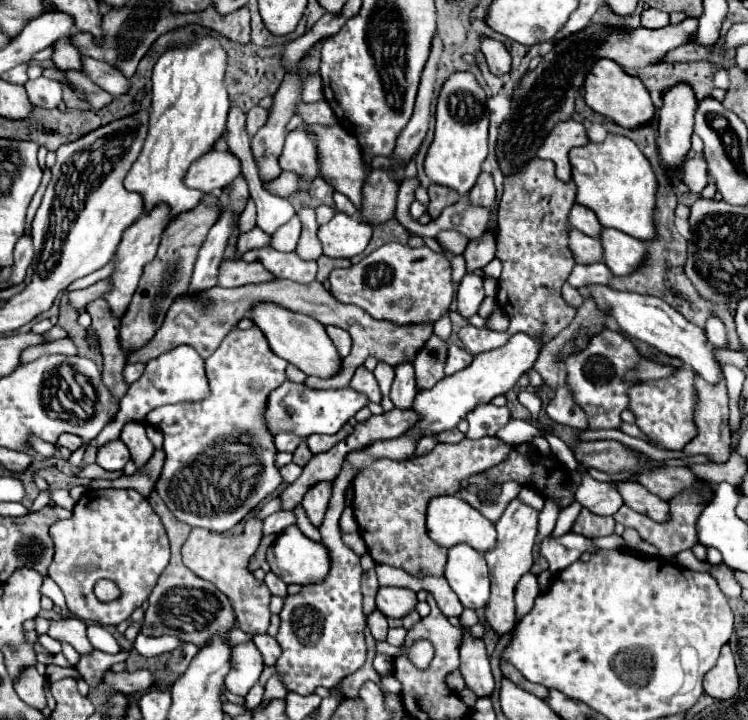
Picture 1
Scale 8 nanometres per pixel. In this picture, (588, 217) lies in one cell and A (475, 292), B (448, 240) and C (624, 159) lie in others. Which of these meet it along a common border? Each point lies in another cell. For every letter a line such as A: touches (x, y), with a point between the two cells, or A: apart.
A: apart
B: apart
C: touches (592, 212)

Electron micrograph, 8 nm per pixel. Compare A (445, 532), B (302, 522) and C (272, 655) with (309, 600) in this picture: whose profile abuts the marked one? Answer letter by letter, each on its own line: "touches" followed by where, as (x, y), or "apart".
A: apart
B: touches (320, 535)
C: touches (280, 650)

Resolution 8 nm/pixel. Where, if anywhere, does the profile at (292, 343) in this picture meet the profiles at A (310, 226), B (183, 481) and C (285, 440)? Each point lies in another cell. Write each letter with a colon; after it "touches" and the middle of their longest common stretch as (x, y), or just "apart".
A: apart
B: touches (269, 346)
C: apart

